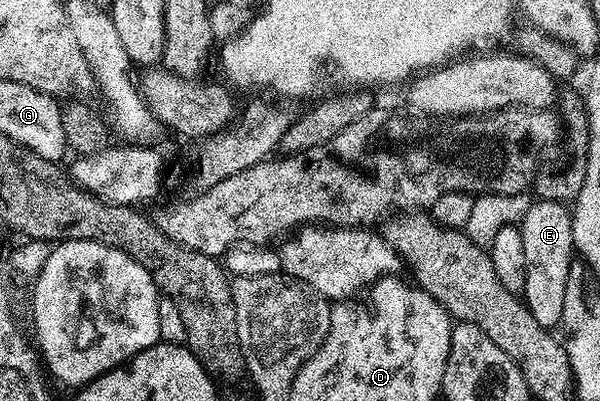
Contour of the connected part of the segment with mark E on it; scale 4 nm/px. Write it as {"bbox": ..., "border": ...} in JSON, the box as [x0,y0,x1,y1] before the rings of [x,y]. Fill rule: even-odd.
{"bbox":[520,200,576,328],"border":[[[534,200],[520,223],[524,244],[524,284],[520,297],[525,302],[528,312],[536,318],[536,324],[547,328],[557,327],[561,323],[564,288],[568,288],[570,264],[576,258],[571,213],[571,207],[565,202]]]}

